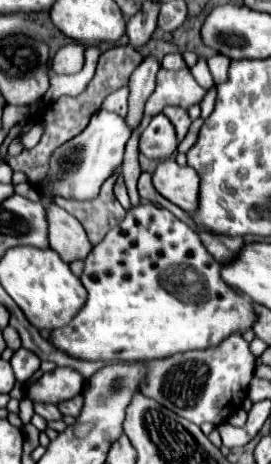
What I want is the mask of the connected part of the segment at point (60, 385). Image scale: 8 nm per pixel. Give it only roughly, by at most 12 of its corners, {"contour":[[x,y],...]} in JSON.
{"contour":[[56,368],[28,388],[32,402],[58,404],[84,390],[74,368]]}

